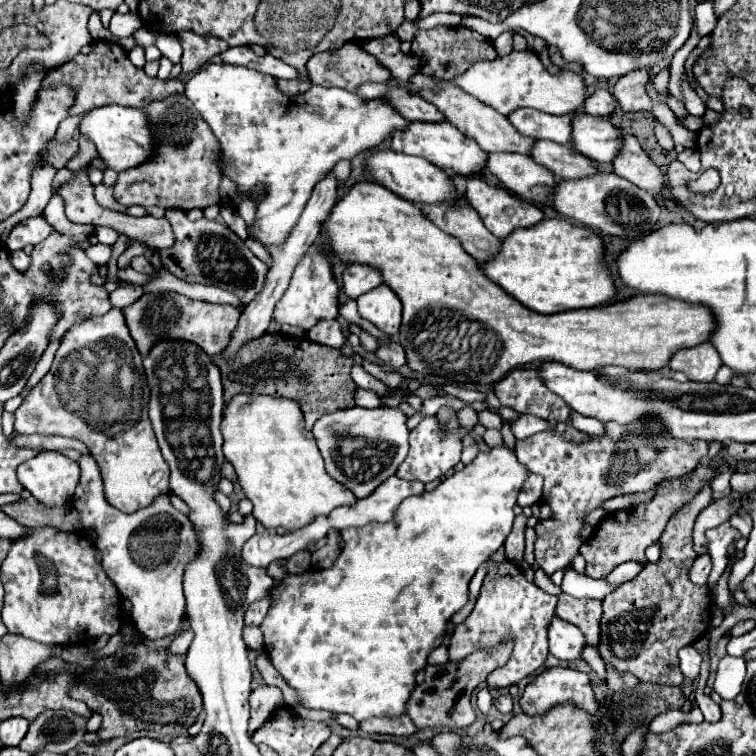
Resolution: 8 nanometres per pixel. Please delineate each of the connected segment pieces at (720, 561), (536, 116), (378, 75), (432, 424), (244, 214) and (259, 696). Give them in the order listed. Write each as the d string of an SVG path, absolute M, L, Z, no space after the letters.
M728 521L722 523L720 527L708 529L704 535L706 535L706 541L708 541L708 553L710 553L710 557L712 557L712 565L718 565L718 569L712 569L712 573L710 573L710 577L708 577L708 583L706 583L708 589L714 591L718 579L722 577L722 573L724 573L726 567L728 567L728 551L726 551L728 545L730 545L734 539L738 539L738 547L744 549L746 539L742 539L742 535L740 535Z
M516 109L510 115L506 115L508 121L516 127L518 133L532 137L532 139L548 139L562 145L568 145L570 141L570 119L572 115L548 115L536 109Z
M352 41L344 43L340 49L316 53L308 59L306 69L312 83L346 91L356 91L356 87L366 81L386 83L390 79L388 69L382 69L370 53L364 53Z
M436 416L425 417L416 429L410 431L410 453L404 459L404 463L398 467L396 477L406 479L406 481L424 481L424 483L440 479L442 475L446 475L446 471L450 471L460 461L460 453L462 453L460 439L462 437L464 433L450 435L450 437L440 435L440 423L436 421Z
M252 199L248 201L238 201L238 205L236 205L236 211L240 213L240 217L246 221L246 225L250 225L252 223L252 217L254 217L254 211L256 211L256 205L252 203Z
M260 685L250 693L250 707L252 707L252 717L250 717L250 733L252 729L260 723L260 719L268 717L276 705L284 705L282 693L274 685Z

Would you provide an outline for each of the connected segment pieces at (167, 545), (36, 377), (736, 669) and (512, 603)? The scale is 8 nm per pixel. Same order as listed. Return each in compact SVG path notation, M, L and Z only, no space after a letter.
M82 455L78 459L78 465L82 469L82 477L80 477L76 493L72 497L72 505L80 513L80 527L84 531L92 531L96 535L94 545L102 553L104 571L114 581L120 595L130 599L132 619L134 619L134 625L138 625L136 629L146 639L152 639L152 641L164 639L164 637L174 639L184 629L184 621L186 621L186 601L184 601L184 593L182 593L184 569L200 553L200 537L198 537L196 527L184 513L180 513L172 507L168 493L160 493L148 507L142 507L134 513L122 513L120 509L114 509L104 495L102 473L100 473L100 467L96 465L96 461L90 455Z
M54 341L54 343L50 343L48 345L48 349L46 349L46 353L44 353L44 357L40 357L40 361L38 361L38 365L36 365L36 369L34 369L34 373L30 375L30 379L28 379L28 383L26 383L26 387L22 389L22 393L20 393L20 397L26 397L28 393L30 393L30 389L48 373L48 369L50 369L50 365L52 365L52 359L54 359L54 353L56 353L56 349L58 349L58 343L60 341Z
M726 655L718 665L716 679L714 679L714 691L722 699L734 699L740 693L744 675L746 675L746 661L742 657Z
M502 561L502 563L488 563L488 575L482 583L480 597L472 609L472 613L454 627L454 633L450 635L448 645L448 659L458 661L466 655L478 651L478 649L492 649L498 645L502 637L514 639L514 649L510 655L510 661L498 669L494 669L486 683L488 687L502 689L520 683L522 679L534 675L546 661L548 655L548 639L546 639L546 627L548 619L554 617L558 597L544 593L534 583L526 581L522 569L514 561Z

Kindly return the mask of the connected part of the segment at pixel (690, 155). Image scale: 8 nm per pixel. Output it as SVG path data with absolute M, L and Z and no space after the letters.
M684 149L682 153L678 153L678 159L694 173L700 171L700 151L698 149Z

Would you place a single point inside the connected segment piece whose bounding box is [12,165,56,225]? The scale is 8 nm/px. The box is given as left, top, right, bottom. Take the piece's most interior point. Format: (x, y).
(41, 180)

